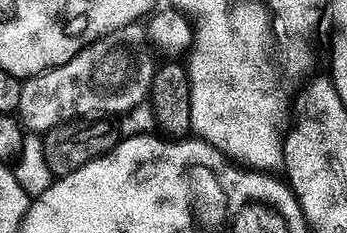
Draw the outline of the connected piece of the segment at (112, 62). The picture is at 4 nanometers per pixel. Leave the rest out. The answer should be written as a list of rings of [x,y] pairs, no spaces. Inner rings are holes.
[[[141,23],[129,24],[80,50],[76,58],[64,62],[64,66],[49,68],[39,76],[27,76],[22,80],[20,102],[16,109],[16,119],[27,133],[45,134],[57,124],[75,118],[115,118],[121,112],[130,112],[137,104],[147,103],[152,78],[156,67],[156,52],[148,43],[148,32]]]

